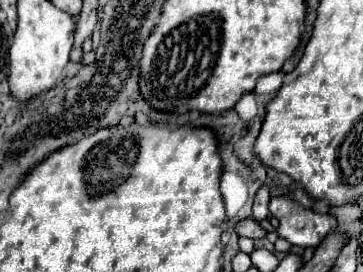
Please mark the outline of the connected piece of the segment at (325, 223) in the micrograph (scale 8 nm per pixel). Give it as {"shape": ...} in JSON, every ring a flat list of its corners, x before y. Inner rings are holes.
{"shape":[[276,195,270,199,270,213,278,221,278,237,286,239,290,245,296,247,316,249,320,241,336,229,336,219,332,215,304,209,284,195]]}

